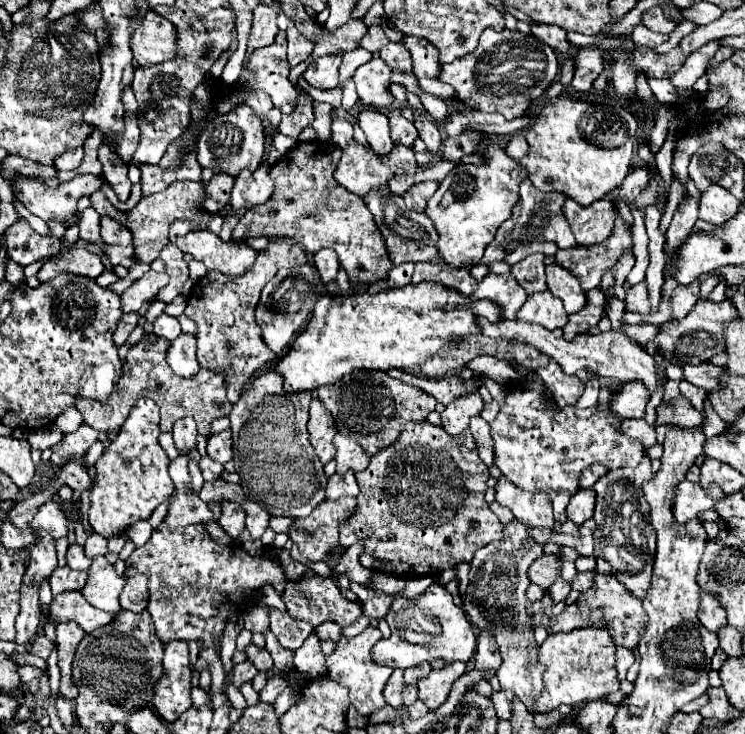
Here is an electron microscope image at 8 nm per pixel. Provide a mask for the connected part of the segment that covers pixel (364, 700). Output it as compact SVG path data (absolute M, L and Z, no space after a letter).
M366 627L360 635L352 637L352 639L346 639L342 637L338 643L336 643L336 649L332 655L326 657L326 667L328 667L328 675L330 679L334 679L336 683L340 683L342 687L348 689L348 695L350 695L350 703L356 707L356 711L364 717L368 717L370 713L374 713L376 709L384 707L386 701L384 701L384 685L392 673L390 667L382 667L378 663L372 661L372 647L382 639L382 633L378 627Z

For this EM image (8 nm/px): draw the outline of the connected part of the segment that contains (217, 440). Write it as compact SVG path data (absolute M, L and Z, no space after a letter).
M230 429L210 435L208 439L208 457L218 463L228 463L232 459L232 435Z

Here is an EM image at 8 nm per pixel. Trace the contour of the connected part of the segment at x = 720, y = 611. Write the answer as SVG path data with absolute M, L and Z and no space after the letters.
M702 591L700 595L702 595L702 603L700 603L700 609L698 609L698 619L708 631L718 633L718 629L726 625L724 607L718 605L718 599L712 597L710 593Z

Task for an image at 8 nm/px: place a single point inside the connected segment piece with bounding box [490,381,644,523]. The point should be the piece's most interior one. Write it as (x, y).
(539, 448)

